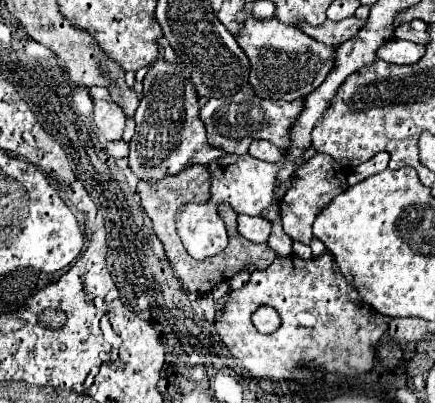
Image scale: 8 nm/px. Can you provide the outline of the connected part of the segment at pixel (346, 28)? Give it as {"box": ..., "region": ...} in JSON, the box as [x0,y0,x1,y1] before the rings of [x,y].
{"box":[298,16,366,44],"region":[[[350,16],[350,18],[344,18],[344,20],[338,20],[338,22],[332,22],[332,20],[326,20],[322,26],[310,26],[306,22],[298,22],[298,28],[316,38],[318,42],[324,42],[324,44],[344,44],[352,38],[356,38],[356,34],[366,26],[366,20],[358,20],[356,16]]]}

